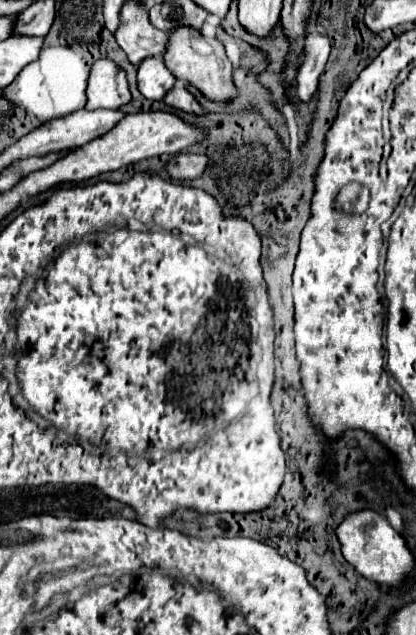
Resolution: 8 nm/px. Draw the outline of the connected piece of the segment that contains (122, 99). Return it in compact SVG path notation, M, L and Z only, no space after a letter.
M97 60L91 68L87 84L87 110L109 108L119 110L131 102L125 72L111 60Z

